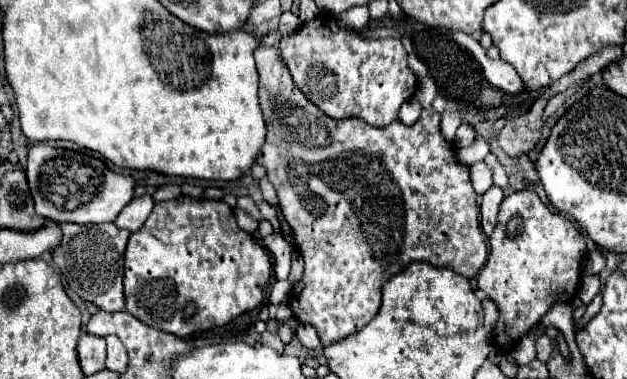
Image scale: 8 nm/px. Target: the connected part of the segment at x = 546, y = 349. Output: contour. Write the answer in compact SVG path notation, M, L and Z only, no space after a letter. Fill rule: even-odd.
M541 335L537 339L537 359L547 363L551 359L551 355L553 355L553 339L547 335Z

